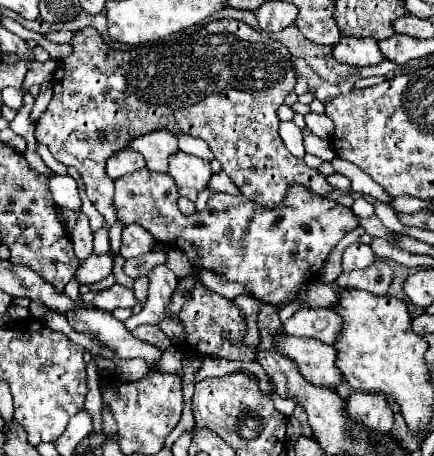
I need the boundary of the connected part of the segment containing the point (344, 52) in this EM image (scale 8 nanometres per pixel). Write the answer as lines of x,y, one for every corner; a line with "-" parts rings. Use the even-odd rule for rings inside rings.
341,37
341,41
333,47
333,57
339,63
357,67
377,65
383,61
383,53
371,37

